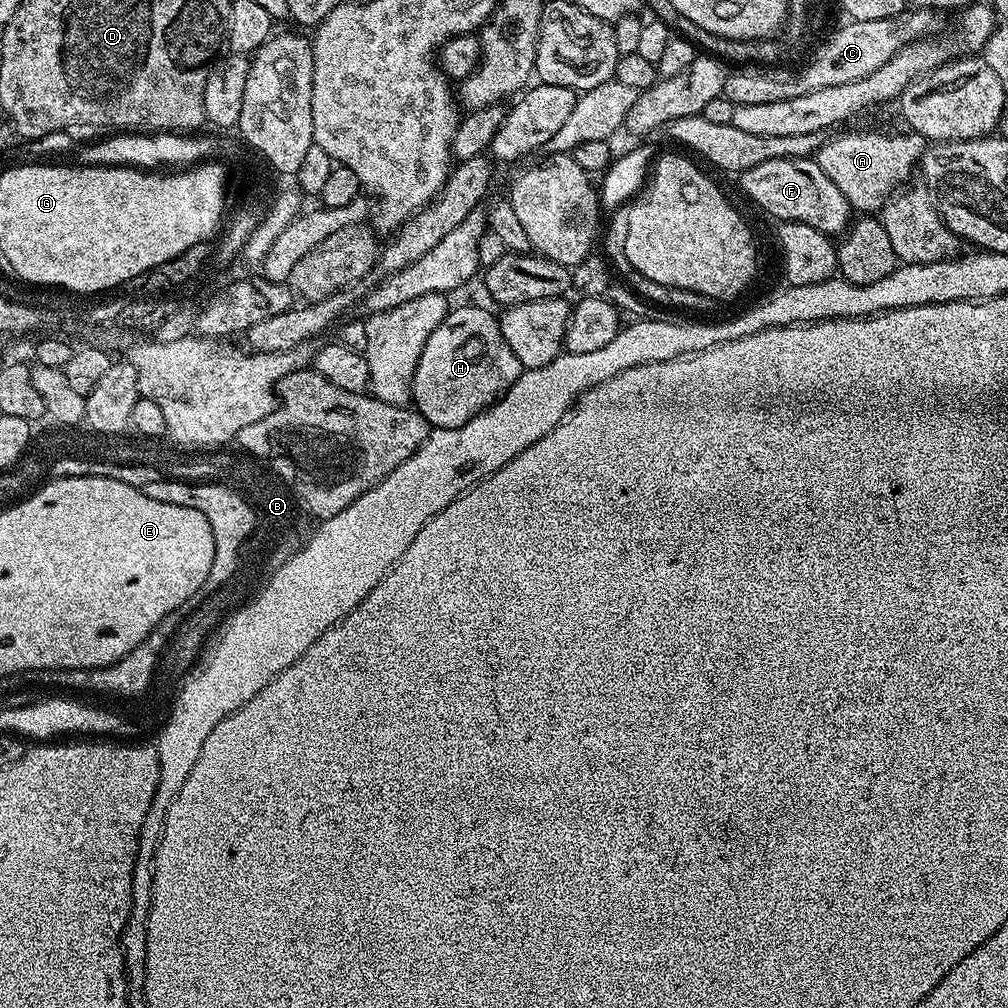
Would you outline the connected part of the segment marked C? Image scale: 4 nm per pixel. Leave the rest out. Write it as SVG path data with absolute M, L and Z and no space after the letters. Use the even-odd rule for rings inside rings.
M916 8L905 10L894 18L849 19L845 28L838 29L817 46L812 60L806 61L797 72L792 68L761 66L756 62L747 65L746 70L729 71L723 96L735 106L754 106L765 102L786 102L786 98L802 98L802 94L810 94L810 90L856 82L858 78L874 74L878 66L890 62L890 58L894 58L894 54L910 42L923 40L935 33L932 31L936 28L936 16L935 11Z

